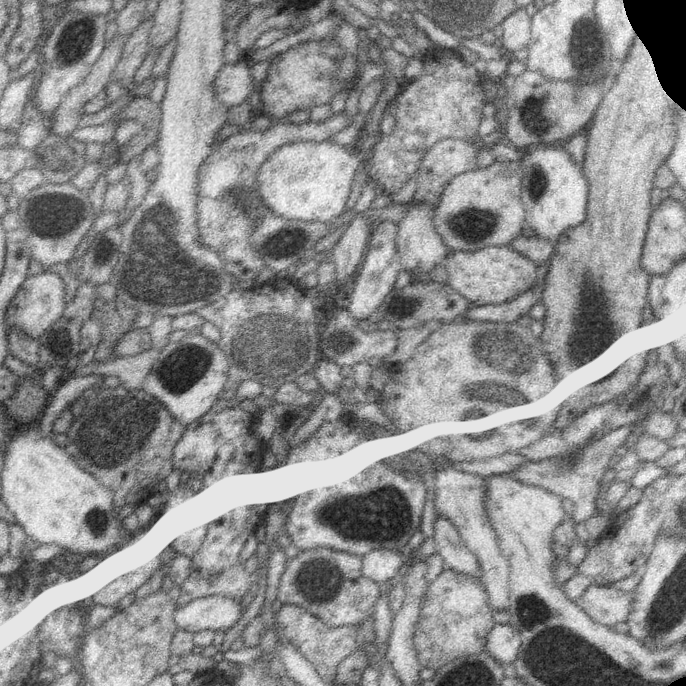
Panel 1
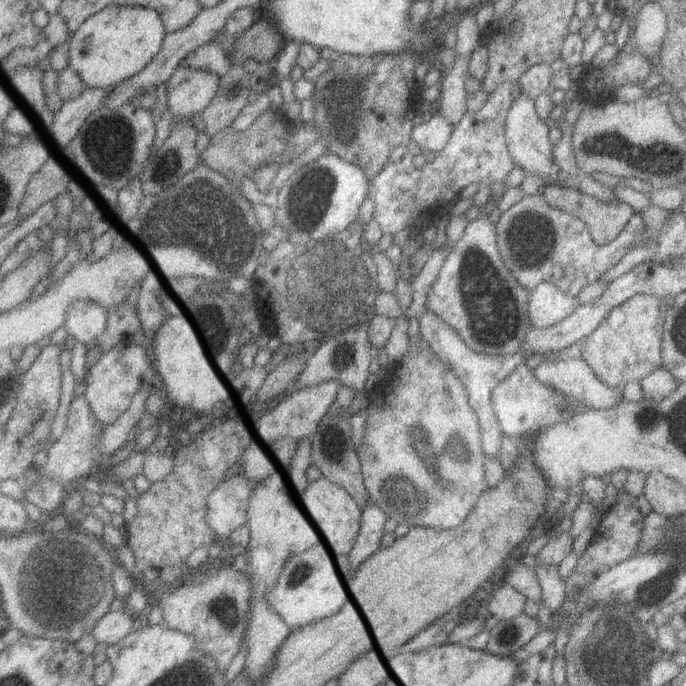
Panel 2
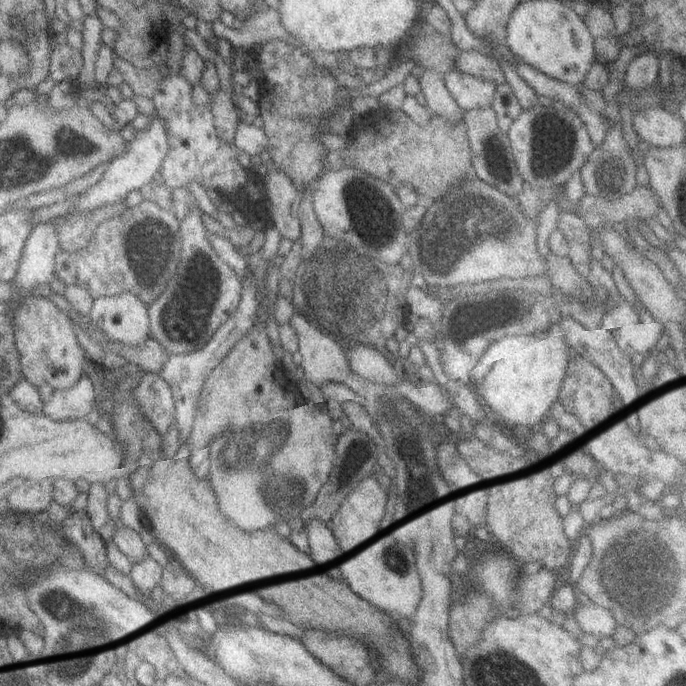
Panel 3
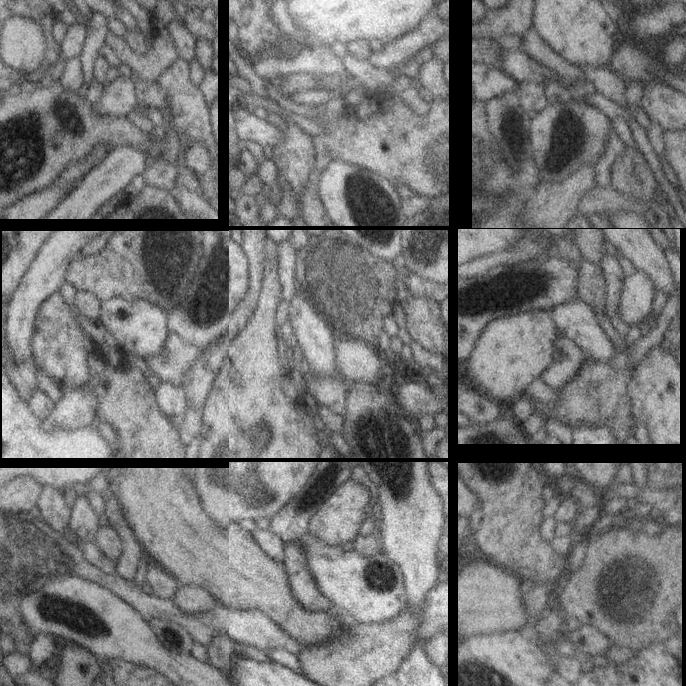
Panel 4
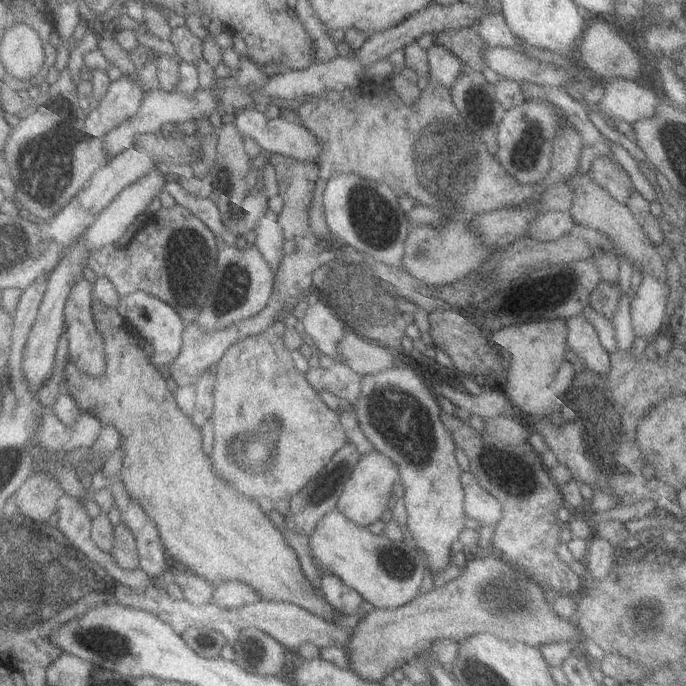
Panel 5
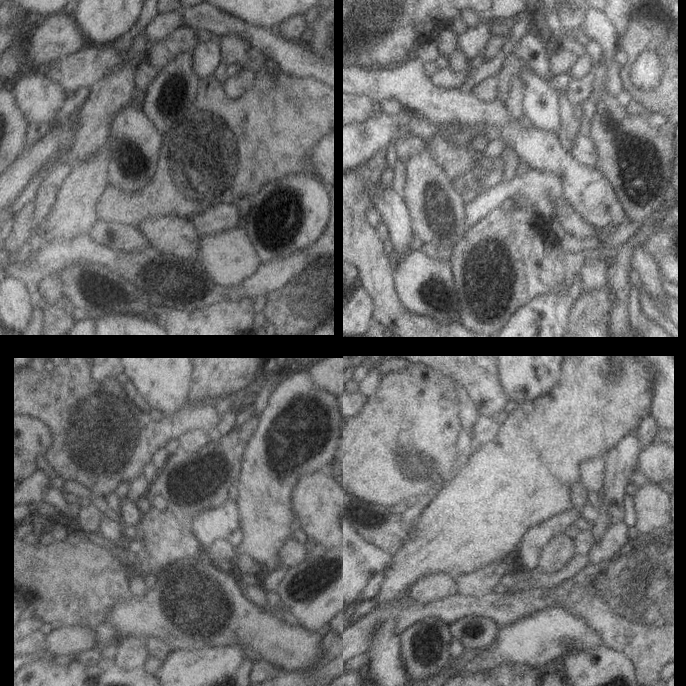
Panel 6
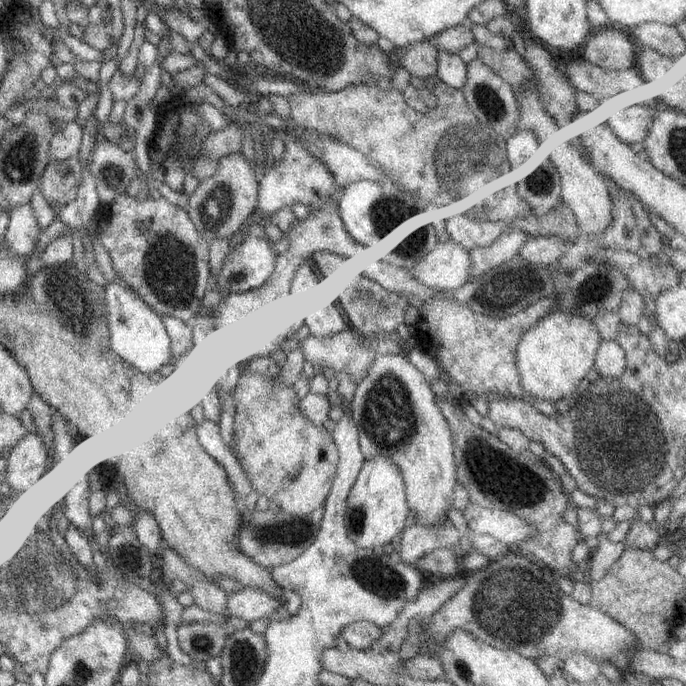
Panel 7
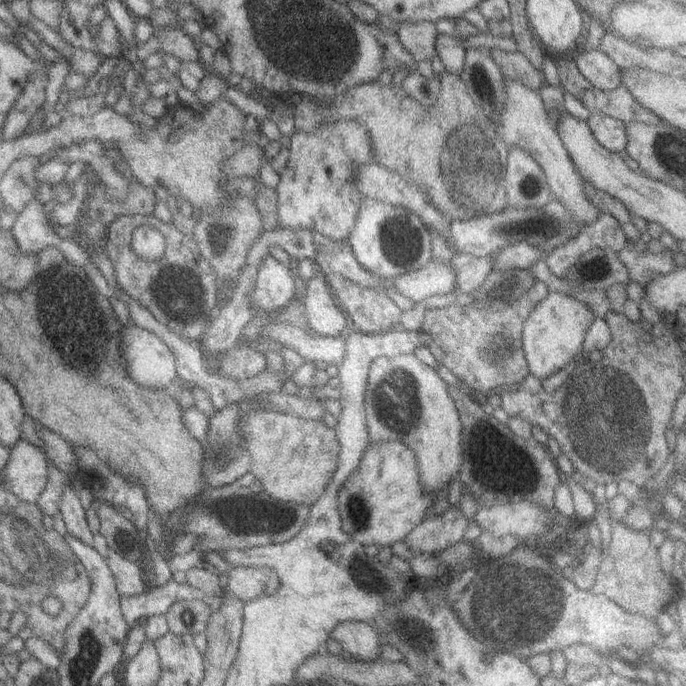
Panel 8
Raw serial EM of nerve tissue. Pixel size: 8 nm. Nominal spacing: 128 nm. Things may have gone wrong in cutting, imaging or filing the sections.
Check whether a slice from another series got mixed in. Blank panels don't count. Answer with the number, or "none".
none

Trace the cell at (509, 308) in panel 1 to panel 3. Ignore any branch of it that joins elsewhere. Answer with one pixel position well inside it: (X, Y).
(322, 548)

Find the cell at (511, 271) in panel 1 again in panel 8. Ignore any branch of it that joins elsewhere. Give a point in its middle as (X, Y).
(381, 502)

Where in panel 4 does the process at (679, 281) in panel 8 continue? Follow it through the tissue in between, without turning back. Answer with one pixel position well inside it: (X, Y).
(635, 305)

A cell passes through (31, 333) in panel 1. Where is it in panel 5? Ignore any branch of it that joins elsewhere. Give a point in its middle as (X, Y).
(443, 68)

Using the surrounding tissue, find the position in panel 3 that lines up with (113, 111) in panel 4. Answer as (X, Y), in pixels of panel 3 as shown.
(112, 127)

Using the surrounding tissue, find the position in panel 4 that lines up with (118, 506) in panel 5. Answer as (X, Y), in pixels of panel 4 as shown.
(102, 504)

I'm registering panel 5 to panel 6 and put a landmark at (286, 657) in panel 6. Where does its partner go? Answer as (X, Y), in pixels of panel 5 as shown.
(414, 634)

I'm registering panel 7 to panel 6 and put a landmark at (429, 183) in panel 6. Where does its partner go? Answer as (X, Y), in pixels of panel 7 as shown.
(229, 169)

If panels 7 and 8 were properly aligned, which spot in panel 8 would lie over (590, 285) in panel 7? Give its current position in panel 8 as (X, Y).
(575, 275)

